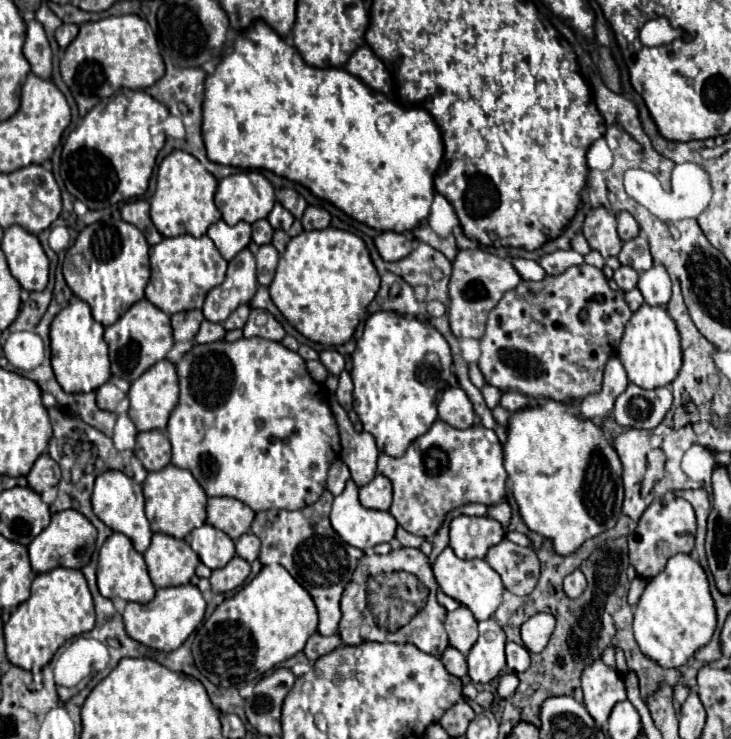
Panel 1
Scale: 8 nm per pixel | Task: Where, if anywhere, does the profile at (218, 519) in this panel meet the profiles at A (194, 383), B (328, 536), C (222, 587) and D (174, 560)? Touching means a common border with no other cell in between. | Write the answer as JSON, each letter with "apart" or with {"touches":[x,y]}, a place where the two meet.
{"A":{"touches":[235,499]},"B":{"touches":[252,521]},"C":"apart","D":"apart"}

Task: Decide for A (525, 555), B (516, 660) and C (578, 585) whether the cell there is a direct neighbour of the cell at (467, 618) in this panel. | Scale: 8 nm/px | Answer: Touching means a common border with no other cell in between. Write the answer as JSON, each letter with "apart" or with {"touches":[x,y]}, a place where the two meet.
{"A":"apart","B":"apart","C":"apart"}

